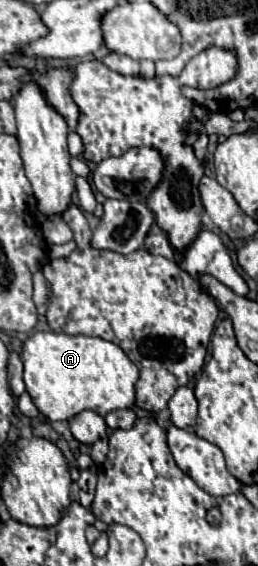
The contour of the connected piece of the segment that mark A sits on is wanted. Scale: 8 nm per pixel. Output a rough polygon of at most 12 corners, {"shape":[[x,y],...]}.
{"shape":[[35,332],[25,386],[51,422],[135,404],[113,342]]}

